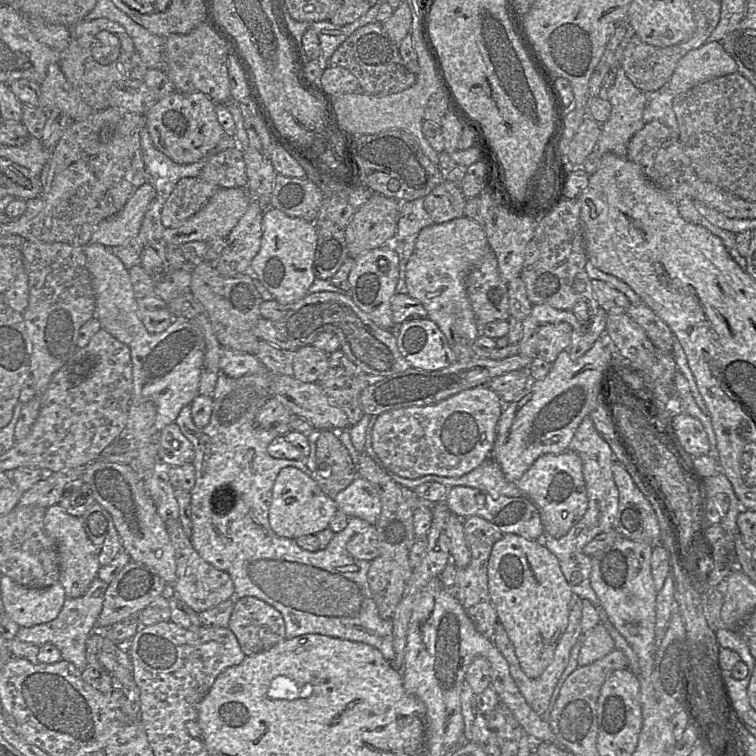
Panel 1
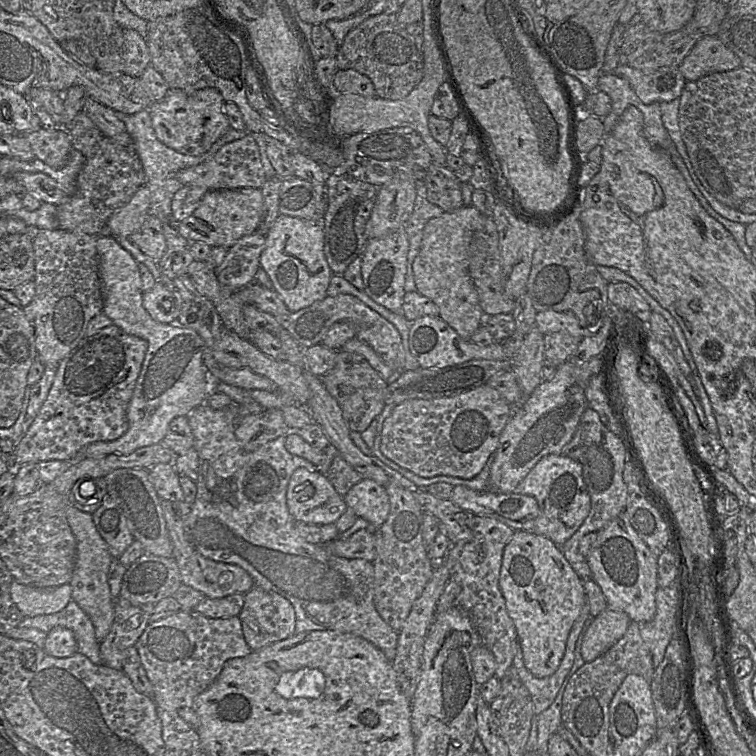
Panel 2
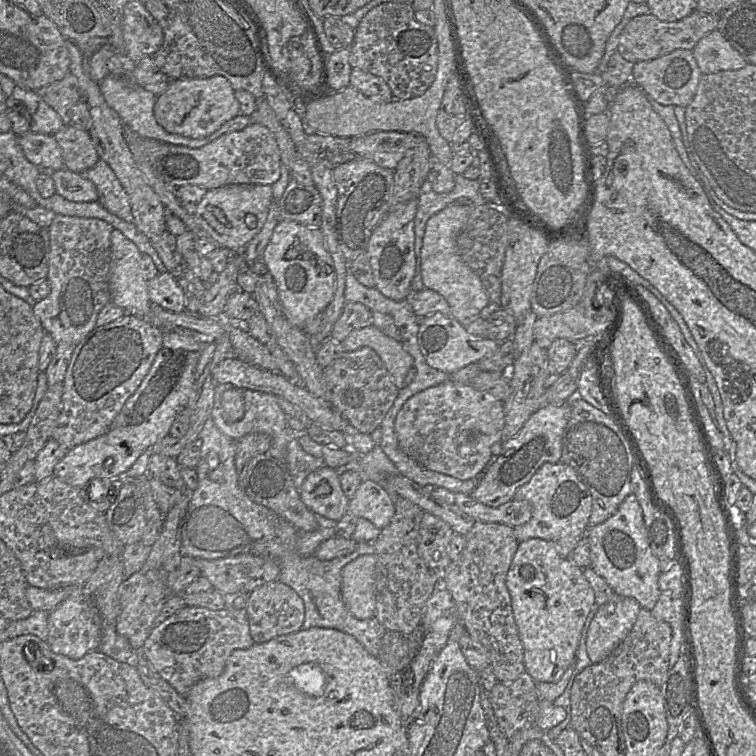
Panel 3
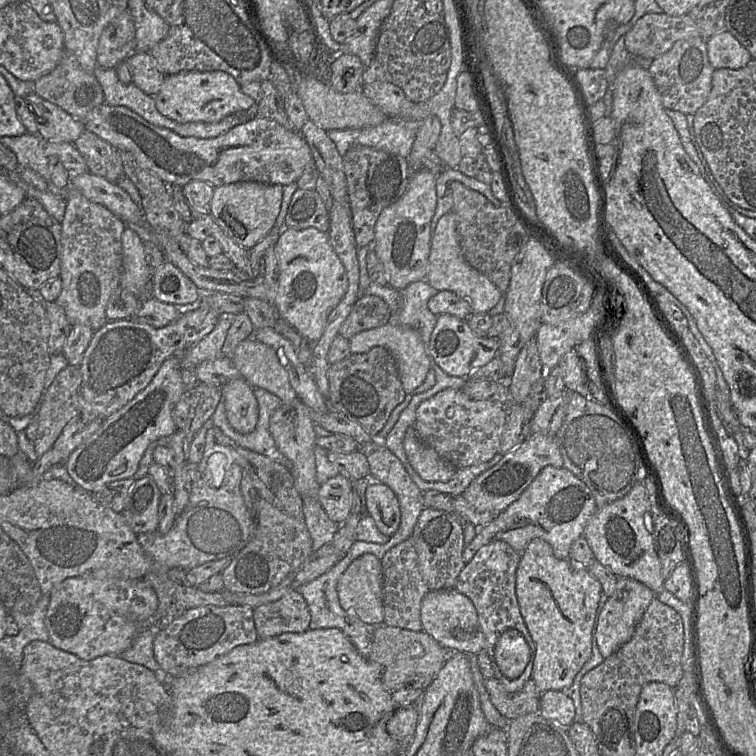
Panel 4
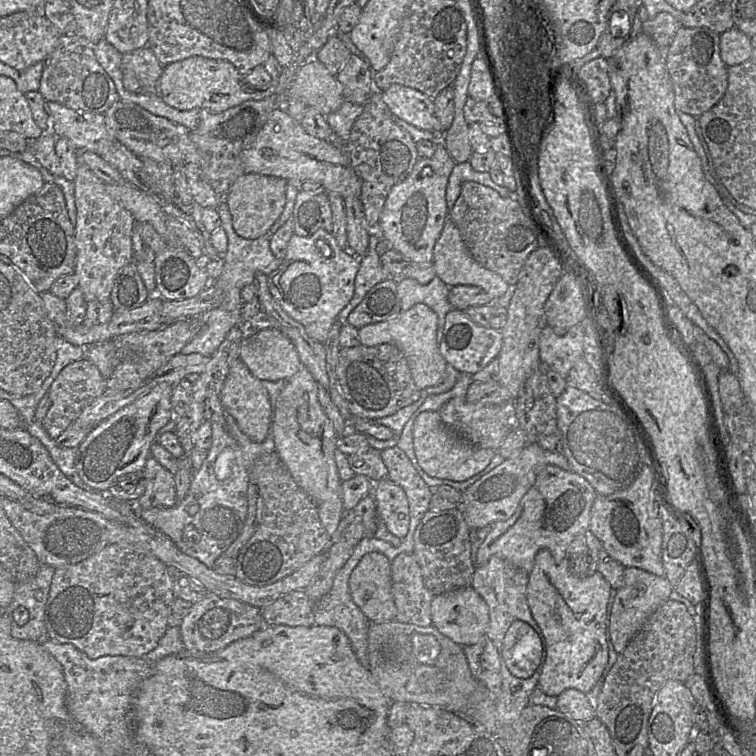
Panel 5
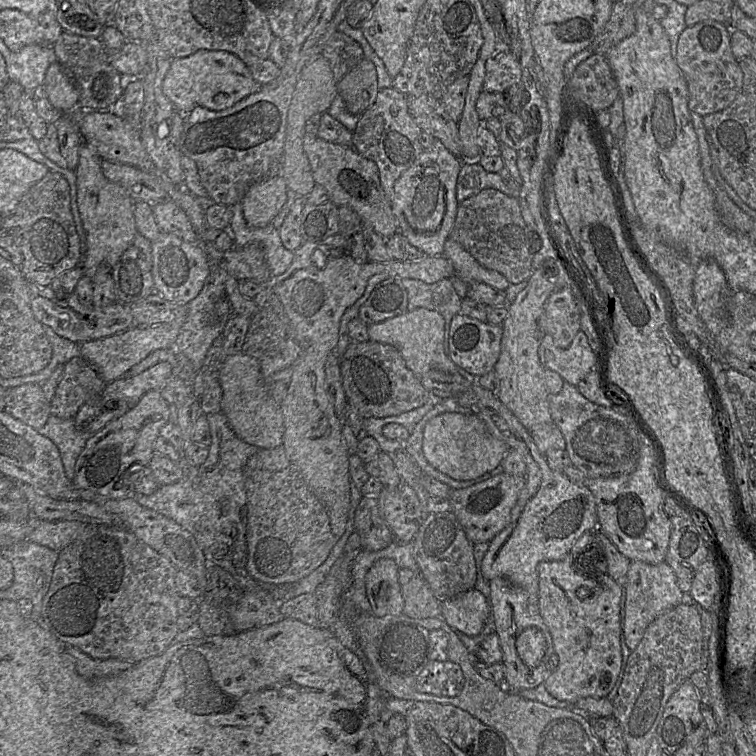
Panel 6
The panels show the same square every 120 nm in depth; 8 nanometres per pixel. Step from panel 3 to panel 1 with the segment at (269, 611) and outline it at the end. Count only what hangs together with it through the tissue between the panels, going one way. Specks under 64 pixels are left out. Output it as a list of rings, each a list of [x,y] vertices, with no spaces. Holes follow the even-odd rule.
[[[256,597],[235,602],[228,626],[246,657],[268,650],[286,639],[281,613]]]

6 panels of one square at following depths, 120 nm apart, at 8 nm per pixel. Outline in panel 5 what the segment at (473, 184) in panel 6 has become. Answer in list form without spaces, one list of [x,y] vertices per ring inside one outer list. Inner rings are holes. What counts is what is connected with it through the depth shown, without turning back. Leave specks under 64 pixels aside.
[[[468,163],[455,164],[448,178],[446,187],[446,204],[450,211],[457,200],[464,182],[475,182],[495,190],[502,198],[514,198],[507,188],[495,184],[488,172],[475,171]]]

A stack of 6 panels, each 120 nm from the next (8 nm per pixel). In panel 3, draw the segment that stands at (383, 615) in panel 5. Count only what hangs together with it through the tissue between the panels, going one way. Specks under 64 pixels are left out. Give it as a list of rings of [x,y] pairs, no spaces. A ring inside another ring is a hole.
[[[363,555],[342,570],[342,597],[360,620],[376,616],[376,557]]]

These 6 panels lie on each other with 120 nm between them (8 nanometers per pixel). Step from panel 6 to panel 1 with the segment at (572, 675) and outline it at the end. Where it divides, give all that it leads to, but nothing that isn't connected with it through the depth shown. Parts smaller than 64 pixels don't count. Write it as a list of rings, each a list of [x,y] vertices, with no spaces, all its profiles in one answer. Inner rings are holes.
[[[505,534],[494,544],[489,557],[488,588],[498,622],[515,648],[521,669],[530,678],[539,677],[552,662],[559,640],[567,628],[569,602],[573,596],[557,557],[539,539],[528,540],[515,534]]]

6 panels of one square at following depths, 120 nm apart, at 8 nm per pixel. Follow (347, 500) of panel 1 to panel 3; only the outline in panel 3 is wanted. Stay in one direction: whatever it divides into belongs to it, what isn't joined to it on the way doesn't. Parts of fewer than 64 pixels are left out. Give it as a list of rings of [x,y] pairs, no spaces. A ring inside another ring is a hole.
[[[365,479],[349,501],[348,512],[384,529],[395,514],[394,498],[378,483]]]

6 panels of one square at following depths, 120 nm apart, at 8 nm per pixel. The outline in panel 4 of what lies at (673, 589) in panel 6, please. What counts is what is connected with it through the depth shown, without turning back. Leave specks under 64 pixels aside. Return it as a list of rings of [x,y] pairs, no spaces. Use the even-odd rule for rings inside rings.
[[[618,577],[616,589],[597,617],[594,639],[604,659],[614,655],[633,636],[649,604],[657,595],[643,583],[627,577]]]

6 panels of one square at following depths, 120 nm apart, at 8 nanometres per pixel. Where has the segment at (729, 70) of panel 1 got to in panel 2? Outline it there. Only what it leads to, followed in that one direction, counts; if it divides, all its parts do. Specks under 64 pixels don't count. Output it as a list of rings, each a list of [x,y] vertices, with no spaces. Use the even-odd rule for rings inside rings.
[[[716,36],[701,38],[684,58],[679,71],[686,82],[697,81],[713,73],[741,67],[739,57]]]

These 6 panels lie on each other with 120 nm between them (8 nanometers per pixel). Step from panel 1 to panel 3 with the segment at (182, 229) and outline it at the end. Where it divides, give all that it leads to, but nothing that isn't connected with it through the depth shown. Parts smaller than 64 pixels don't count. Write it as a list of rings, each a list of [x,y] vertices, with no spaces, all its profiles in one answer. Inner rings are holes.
[[[230,184],[207,190],[192,214],[196,224],[218,246],[242,251],[262,229],[273,200],[271,185]]]

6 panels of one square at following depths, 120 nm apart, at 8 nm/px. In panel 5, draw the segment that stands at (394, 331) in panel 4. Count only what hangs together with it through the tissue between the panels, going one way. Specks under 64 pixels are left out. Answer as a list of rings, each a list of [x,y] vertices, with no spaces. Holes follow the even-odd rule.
[[[416,304],[409,310],[385,321],[368,324],[358,329],[359,341],[364,346],[392,344],[406,357],[411,375],[416,386],[424,390],[430,386],[440,384],[447,373],[448,363],[441,355],[438,341],[438,317],[436,313],[425,304]]]

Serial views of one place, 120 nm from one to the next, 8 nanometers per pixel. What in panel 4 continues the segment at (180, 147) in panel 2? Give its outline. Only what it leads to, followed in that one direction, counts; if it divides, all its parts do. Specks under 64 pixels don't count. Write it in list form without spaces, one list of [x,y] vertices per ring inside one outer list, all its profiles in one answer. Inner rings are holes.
[[[184,71],[165,76],[154,99],[158,112],[178,123],[215,123],[228,115],[254,113],[256,105],[251,97],[241,91],[241,86],[235,79],[223,71]]]

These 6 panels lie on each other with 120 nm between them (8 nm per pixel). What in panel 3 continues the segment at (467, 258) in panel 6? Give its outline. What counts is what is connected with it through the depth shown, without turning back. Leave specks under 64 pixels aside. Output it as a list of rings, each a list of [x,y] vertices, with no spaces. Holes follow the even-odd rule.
[[[453,203],[433,215],[426,223],[421,256],[423,287],[442,295],[450,306],[450,315],[467,327],[480,317],[481,310],[490,303],[479,276],[463,260],[457,238],[464,229],[470,214],[470,204]]]

